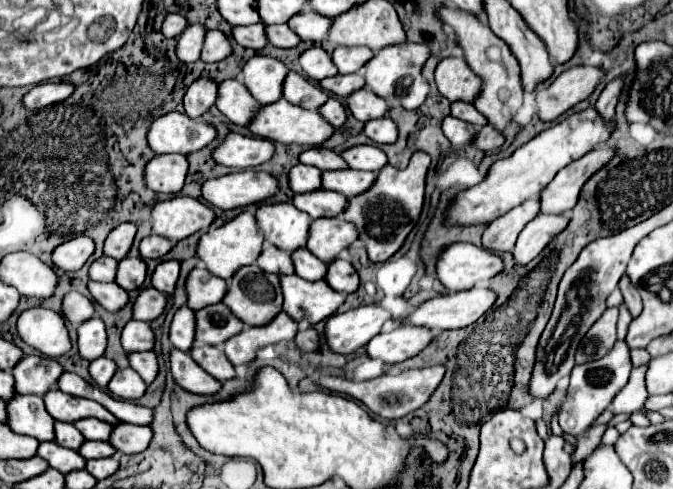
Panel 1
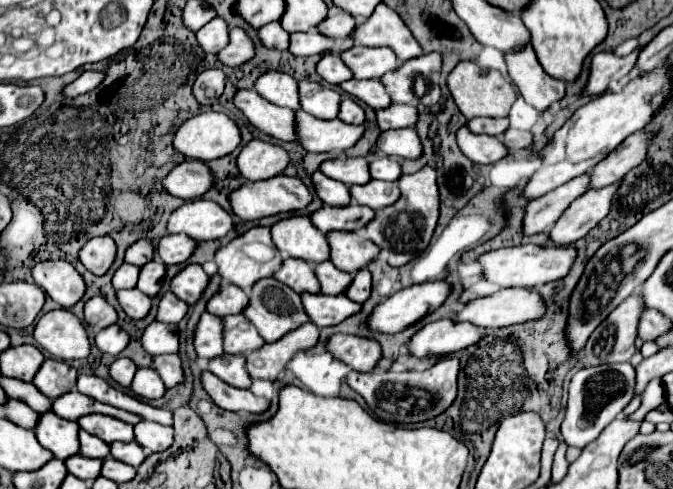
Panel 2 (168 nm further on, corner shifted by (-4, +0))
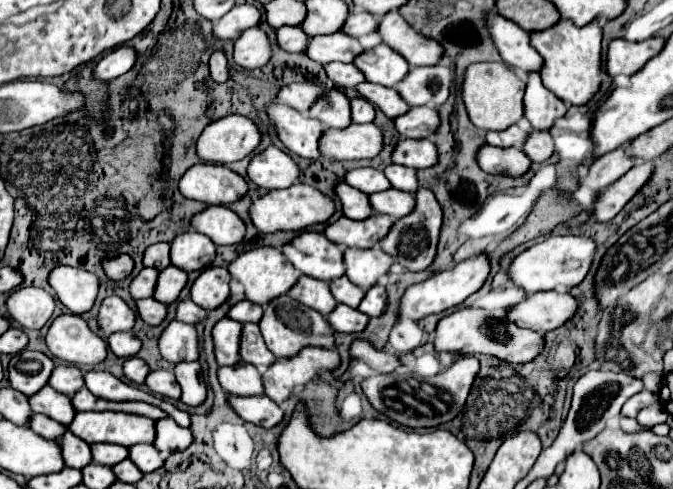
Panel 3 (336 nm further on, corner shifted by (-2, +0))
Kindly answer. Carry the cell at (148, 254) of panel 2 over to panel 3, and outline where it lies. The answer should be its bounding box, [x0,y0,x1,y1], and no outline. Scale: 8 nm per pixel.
[142,243,170,271]

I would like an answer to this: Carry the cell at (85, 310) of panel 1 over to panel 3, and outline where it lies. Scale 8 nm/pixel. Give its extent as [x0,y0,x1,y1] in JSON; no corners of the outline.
[96,297,134,335]

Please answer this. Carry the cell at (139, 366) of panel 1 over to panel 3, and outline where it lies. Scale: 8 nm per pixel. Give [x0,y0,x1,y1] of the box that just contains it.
[174,361,206,405]

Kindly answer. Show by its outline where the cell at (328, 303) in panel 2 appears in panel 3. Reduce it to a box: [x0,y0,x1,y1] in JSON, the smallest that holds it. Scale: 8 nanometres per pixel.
[328,305,368,333]

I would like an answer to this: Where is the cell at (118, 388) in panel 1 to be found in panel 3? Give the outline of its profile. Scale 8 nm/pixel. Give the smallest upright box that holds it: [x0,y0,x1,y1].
[144,369,180,401]

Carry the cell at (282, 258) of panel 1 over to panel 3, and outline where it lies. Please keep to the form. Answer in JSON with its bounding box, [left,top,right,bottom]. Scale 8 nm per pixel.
[288,275,336,317]

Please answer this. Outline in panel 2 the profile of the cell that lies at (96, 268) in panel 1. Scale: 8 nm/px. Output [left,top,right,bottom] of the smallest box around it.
[112,263,140,289]

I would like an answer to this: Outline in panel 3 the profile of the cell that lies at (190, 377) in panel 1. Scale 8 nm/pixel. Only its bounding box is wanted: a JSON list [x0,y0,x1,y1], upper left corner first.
[228,395,284,427]

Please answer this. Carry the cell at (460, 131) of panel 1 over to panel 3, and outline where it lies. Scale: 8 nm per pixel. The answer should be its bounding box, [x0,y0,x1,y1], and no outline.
[476,145,530,175]

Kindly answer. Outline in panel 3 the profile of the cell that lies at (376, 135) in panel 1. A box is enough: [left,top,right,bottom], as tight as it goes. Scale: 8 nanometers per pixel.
[392,139,438,169]

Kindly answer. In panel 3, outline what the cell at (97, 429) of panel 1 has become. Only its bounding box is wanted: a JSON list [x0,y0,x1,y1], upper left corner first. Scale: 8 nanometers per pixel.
[70,411,154,445]

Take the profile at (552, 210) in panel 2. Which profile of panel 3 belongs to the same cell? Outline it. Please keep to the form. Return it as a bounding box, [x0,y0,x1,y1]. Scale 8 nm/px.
[578,149,634,193]

